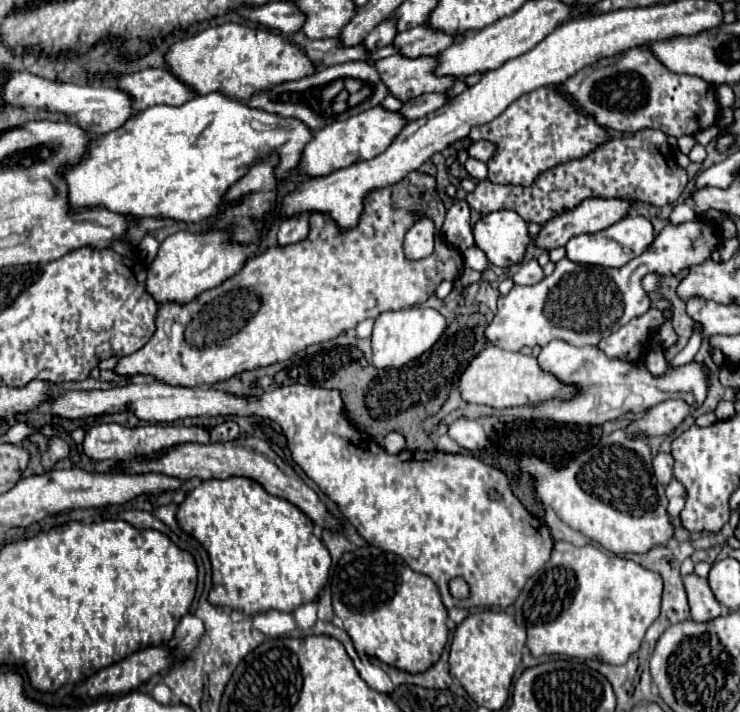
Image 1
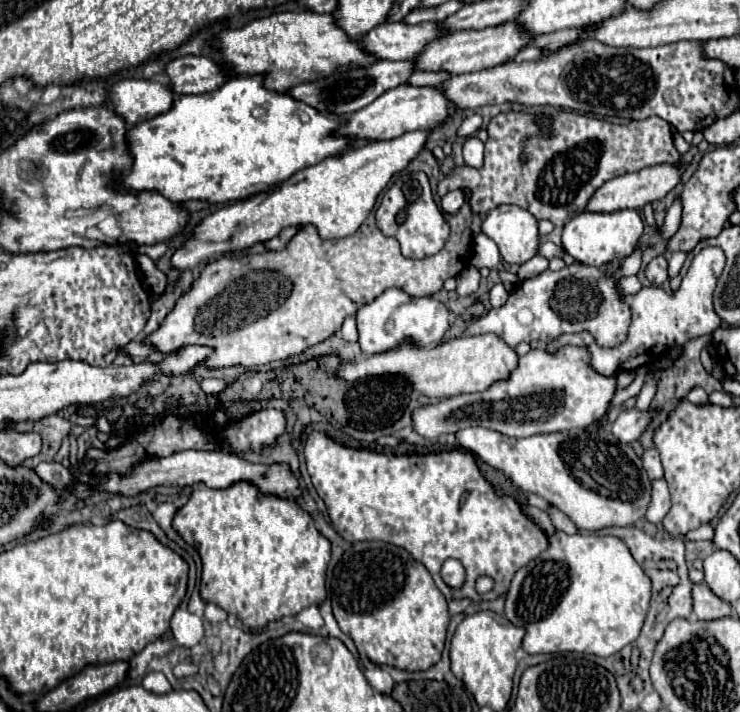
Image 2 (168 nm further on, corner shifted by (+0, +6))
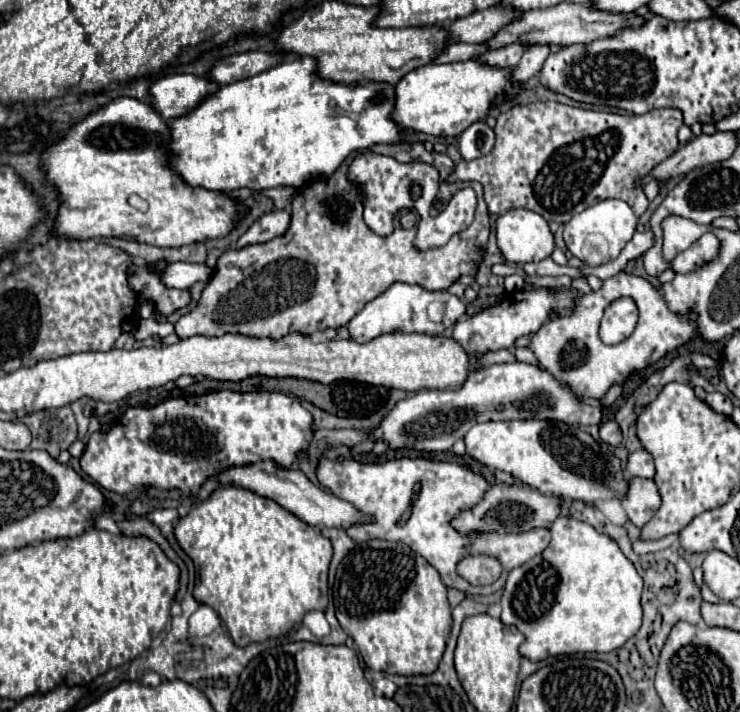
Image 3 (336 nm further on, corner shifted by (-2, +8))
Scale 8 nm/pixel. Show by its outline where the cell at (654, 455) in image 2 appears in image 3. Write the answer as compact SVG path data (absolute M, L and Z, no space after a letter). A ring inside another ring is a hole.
M645 450L631 452L627 458L625 470L631 476L641 476L641 478L653 478L653 474L655 474L655 466L651 464L651 456Z

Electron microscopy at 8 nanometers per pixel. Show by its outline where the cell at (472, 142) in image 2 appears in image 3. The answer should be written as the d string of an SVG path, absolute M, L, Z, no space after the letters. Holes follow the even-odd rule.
M483 120L473 122L461 136L459 136L459 152L465 160L475 160L487 156L495 146L495 132Z

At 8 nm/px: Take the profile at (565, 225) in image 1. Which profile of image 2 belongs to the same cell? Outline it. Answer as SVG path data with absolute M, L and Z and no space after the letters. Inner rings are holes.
M681 164L681 168L675 166L651 166L633 174L623 174L617 176L609 182L605 182L599 190L595 190L595 194L591 196L591 200L585 206L585 212L601 212L601 214L609 214L609 212L617 212L617 210L641 210L645 204L651 204L655 200L661 200L671 188L677 186L677 182L681 180L681 174L685 172L685 164Z

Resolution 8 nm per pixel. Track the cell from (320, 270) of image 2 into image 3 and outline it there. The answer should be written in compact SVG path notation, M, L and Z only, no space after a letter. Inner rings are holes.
M421 142L405 144L405 156L409 160L419 160L435 166L439 170L439 192L437 200L444 204L450 200L451 196L459 190L459 184L471 187L477 195L477 208L473 224L469 230L463 230L455 234L445 246L431 248L431 250L419 250L415 248L413 240L417 232L417 227L403 229L400 225L400 217L409 209L399 211L393 220L394 231L389 236L377 236L367 228L363 222L363 210L357 200L353 200L353 192L349 188L347 180L347 168L351 158L347 158L335 174L331 174L325 180L319 180L315 184L309 184L301 188L293 200L291 200L291 224L289 230L269 242L263 244L253 244L245 246L241 250L227 250L217 266L215 272L205 286L201 300L195 310L189 314L181 316L179 322L175 324L175 332L179 338L189 338L195 334L201 336L223 336L223 334L245 334L245 336L255 336L255 338L279 338L289 332L303 332L303 334L313 334L317 330L327 330L327 328L339 328L345 326L369 300L385 292L393 282L405 282L405 284L417 284L423 286L425 290L447 290L453 282L457 282L459 276L471 274L475 276L479 270L479 264L483 262L485 250L487 250L487 238L489 238L489 214L488 208L483 198L483 187L477 181L447 184L444 179L453 172L455 164L447 154L437 154L437 152L427 152ZM339 202L347 202L351 210L351 218L347 222L337 222L335 220L335 210Z

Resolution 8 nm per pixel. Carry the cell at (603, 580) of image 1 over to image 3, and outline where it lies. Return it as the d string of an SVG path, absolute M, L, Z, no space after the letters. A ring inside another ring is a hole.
M559 516L551 526L549 546L523 566L517 566L509 572L501 596L501 622L515 626L525 636L525 642L519 646L519 654L531 662L559 654L613 652L639 630L641 590L641 576L609 536L599 534L593 526L575 518Z

